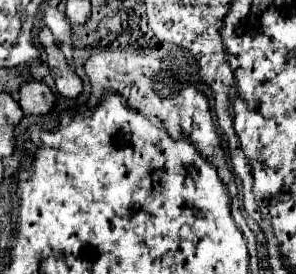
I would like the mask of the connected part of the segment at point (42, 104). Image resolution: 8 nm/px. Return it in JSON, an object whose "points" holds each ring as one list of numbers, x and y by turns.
{"points":[[29,80,19,88,19,106,25,114,47,114,55,102,49,86,39,80]]}

